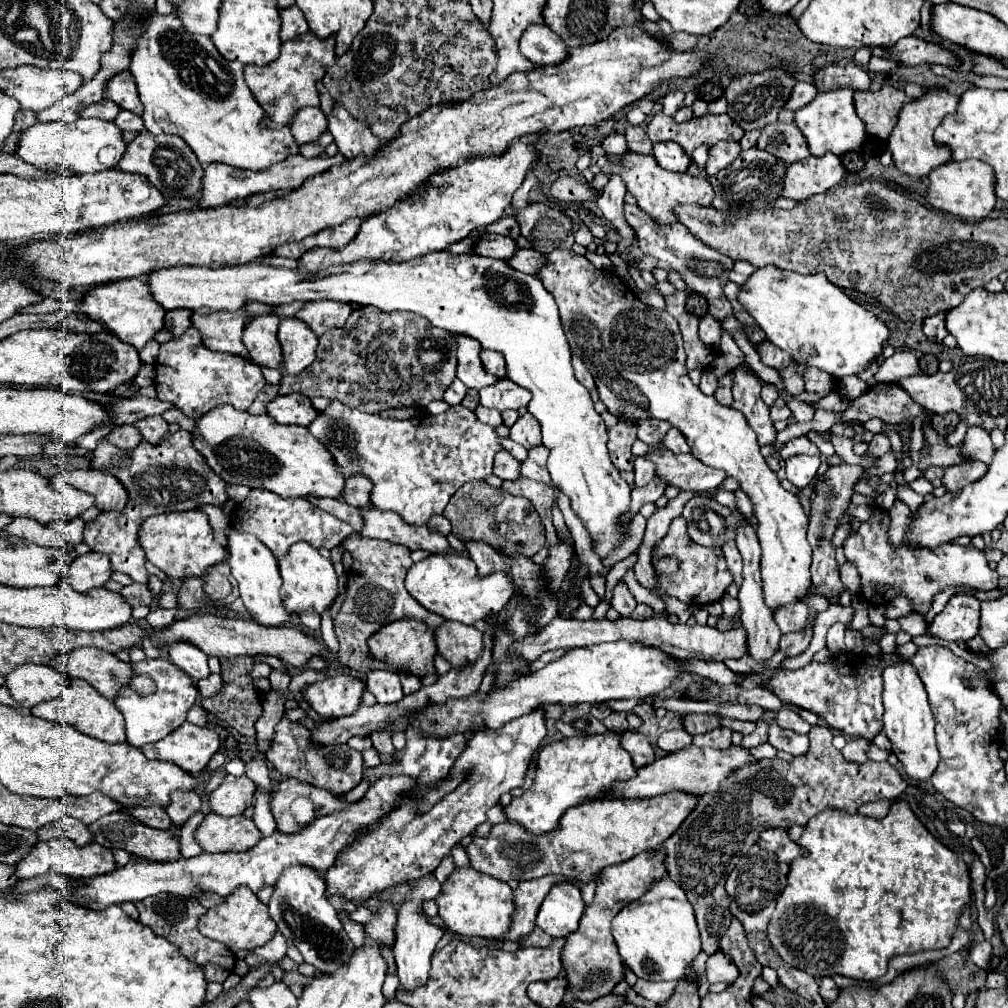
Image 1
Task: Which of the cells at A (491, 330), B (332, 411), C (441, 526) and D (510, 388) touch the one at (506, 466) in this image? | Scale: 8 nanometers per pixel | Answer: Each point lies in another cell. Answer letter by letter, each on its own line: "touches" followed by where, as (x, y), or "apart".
A: apart
B: touches (494, 459)
C: apart
D: apart

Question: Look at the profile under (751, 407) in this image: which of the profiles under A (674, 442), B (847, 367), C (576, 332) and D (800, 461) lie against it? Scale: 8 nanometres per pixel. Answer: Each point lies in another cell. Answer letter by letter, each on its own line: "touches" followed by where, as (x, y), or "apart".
A: apart
B: apart
C: touches (747, 423)
D: apart

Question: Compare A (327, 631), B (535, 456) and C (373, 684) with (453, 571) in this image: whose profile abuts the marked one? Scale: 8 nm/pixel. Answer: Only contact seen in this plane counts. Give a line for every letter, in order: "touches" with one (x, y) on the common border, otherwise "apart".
A: apart
B: apart
C: apart

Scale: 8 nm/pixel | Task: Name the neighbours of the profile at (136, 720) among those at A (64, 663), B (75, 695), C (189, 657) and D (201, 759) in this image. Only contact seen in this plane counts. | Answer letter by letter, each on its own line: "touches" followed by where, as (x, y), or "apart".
A: touches (119, 692)
B: touches (122, 718)
C: touches (179, 668)
D: touches (165, 736)

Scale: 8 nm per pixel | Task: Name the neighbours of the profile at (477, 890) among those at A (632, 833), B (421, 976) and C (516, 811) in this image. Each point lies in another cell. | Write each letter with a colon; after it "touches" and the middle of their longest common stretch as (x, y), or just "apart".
A: touches (488, 875)
B: touches (439, 892)
C: apart

